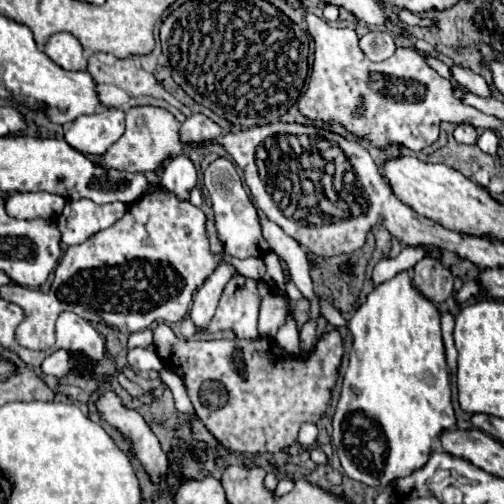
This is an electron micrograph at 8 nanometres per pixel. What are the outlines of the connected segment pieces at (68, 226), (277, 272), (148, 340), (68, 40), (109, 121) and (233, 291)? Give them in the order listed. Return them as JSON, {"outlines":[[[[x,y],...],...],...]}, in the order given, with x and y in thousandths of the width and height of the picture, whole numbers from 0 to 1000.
{"outlines":[[[[183,395],[135,399],[127,407],[123,431],[115,435],[115,454],[123,482],[151,486],[171,478],[179,466],[226,446],[250,423],[250,407],[238,399],[194,407]]],[[[532,498],[524,506],[524,522],[528,522],[528,542],[520,554],[536,565],[536,573],[548,573],[548,581],[567,589],[567,554],[563,554],[563,534],[552,506]]],[[[286,653],[274,661],[262,661],[252,677],[254,692],[268,688],[294,688],[302,685],[302,653]]],[[[107,65],[95,77],[87,105],[123,137],[135,141],[171,137],[171,113],[163,105],[163,89],[139,65]]],[[[202,216],[187,228],[159,228],[127,264],[127,280],[143,296],[198,312],[246,264],[246,224],[234,216]]],[[[468,542],[433,601],[433,613],[411,659],[425,661],[460,653],[472,673],[508,673],[512,669],[512,617],[516,617],[516,581],[508,558]]]]}

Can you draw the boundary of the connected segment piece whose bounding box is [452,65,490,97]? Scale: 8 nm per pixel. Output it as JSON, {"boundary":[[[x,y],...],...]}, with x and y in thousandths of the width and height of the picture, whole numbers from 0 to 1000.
{"boundary":[[[905,129],[905,133],[897,137],[897,153],[901,153],[901,161],[905,161],[913,173],[921,173],[921,177],[929,177],[929,181],[952,188],[952,192],[972,192],[972,177],[968,177],[964,161],[960,161],[952,149],[937,145],[933,137],[921,137],[921,133]]]}

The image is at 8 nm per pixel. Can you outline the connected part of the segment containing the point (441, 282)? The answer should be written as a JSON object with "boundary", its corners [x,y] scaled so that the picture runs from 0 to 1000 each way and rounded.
{"boundary":[[[841,510],[837,518],[829,518],[821,526],[821,550],[817,550],[817,558],[821,558],[821,565],[829,569],[829,577],[841,589],[849,589],[861,601],[877,601],[897,581],[901,546],[873,518]]]}

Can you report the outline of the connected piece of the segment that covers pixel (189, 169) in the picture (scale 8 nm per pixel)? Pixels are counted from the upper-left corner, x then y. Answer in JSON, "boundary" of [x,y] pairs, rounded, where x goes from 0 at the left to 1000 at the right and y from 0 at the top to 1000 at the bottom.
{"boundary":[[[349,308],[325,335],[317,371],[345,383],[357,399],[377,395],[377,379],[389,371],[393,347],[385,323],[369,308]]]}

